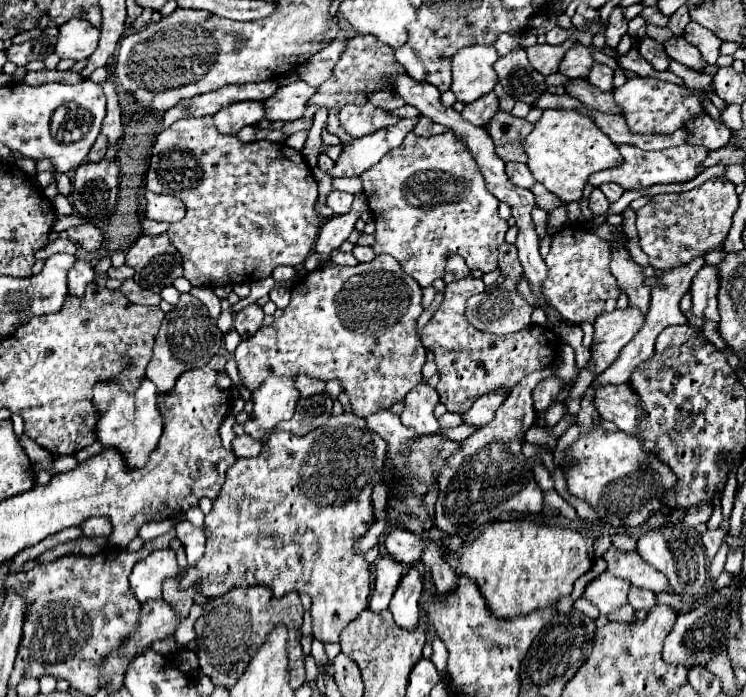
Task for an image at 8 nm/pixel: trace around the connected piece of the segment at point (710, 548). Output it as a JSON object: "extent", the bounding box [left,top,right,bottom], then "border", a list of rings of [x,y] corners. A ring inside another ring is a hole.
{"extent":[702,528,728,562],"border":[[[718,528],[718,530],[708,530],[708,532],[702,536],[702,542],[704,542],[704,548],[706,548],[706,554],[708,554],[708,560],[710,560],[710,562],[714,560],[716,552],[720,550],[726,534],[728,534],[728,530]]]}

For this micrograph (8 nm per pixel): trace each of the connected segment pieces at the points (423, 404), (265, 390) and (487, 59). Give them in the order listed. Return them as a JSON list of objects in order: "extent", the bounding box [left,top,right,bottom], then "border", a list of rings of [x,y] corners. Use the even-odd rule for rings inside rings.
[{"extent":[400,382,440,438],"border":[[[420,382],[406,394],[404,404],[406,408],[400,414],[402,424],[414,428],[418,438],[440,432],[438,420],[434,416],[434,406],[438,404],[438,392],[434,388],[428,388],[426,382]]]},{"extent":[244,376,300,442],"border":[[[270,376],[252,392],[254,414],[244,424],[244,432],[262,442],[268,430],[292,416],[298,398],[300,392],[296,390],[294,376]]]},{"extent":[450,46,498,104],"border":[[[470,46],[456,52],[456,56],[452,58],[452,88],[450,90],[456,94],[460,102],[470,104],[478,100],[480,96],[494,90],[494,86],[498,84],[498,76],[492,68],[496,60],[498,60],[498,52],[494,46]]]}]

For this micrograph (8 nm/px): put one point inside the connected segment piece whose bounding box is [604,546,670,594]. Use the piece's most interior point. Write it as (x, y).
(628, 565)

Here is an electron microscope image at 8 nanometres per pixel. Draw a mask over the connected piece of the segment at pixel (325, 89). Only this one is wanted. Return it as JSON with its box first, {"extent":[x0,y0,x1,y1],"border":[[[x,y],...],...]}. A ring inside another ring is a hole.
{"extent":[284,36,406,134],"border":[[[352,36],[348,40],[348,48],[346,52],[342,54],[340,62],[336,64],[334,68],[334,74],[318,88],[318,94],[312,96],[312,104],[308,106],[306,110],[306,116],[302,116],[300,120],[294,120],[294,122],[288,122],[284,124],[284,134],[294,134],[302,128],[310,128],[312,126],[312,118],[314,118],[314,112],[320,108],[320,106],[326,106],[328,110],[330,108],[336,108],[340,110],[344,104],[352,102],[352,104],[366,104],[366,96],[368,92],[374,92],[374,90],[384,90],[384,84],[380,84],[382,76],[390,76],[390,74],[396,74],[396,72],[406,72],[402,64],[396,62],[394,58],[394,50],[388,48],[384,42],[376,40],[374,36]]]}

